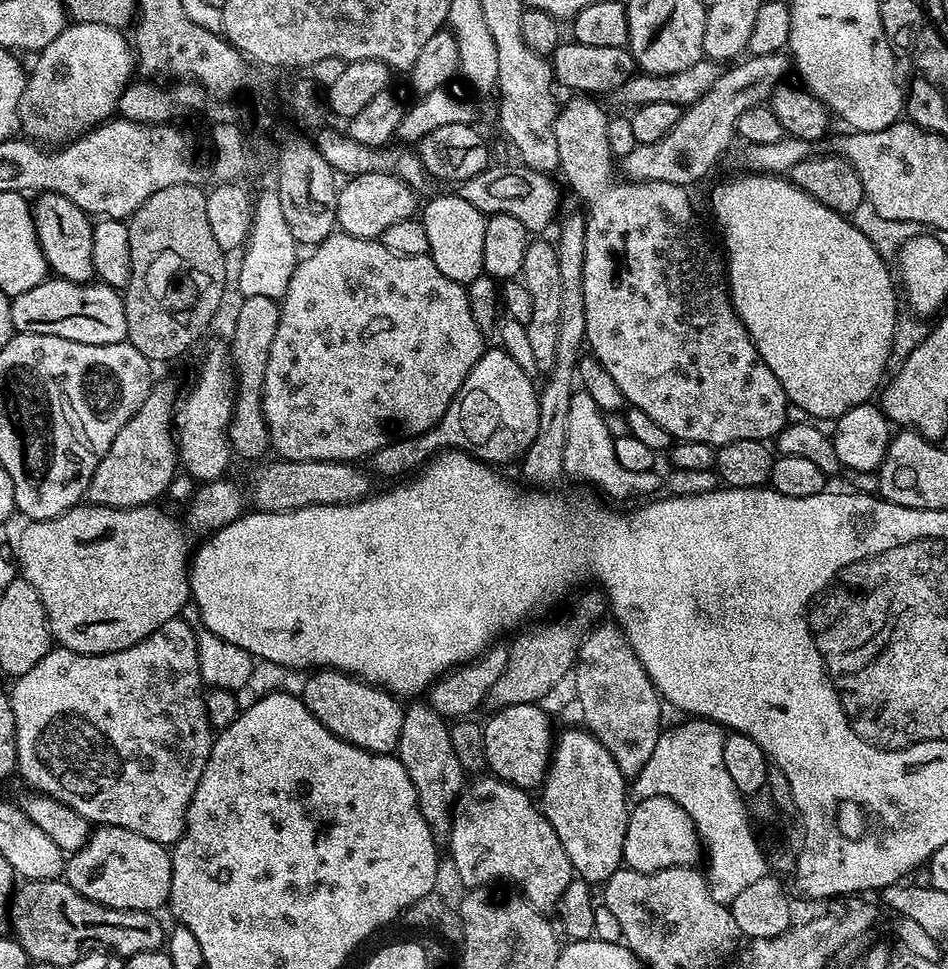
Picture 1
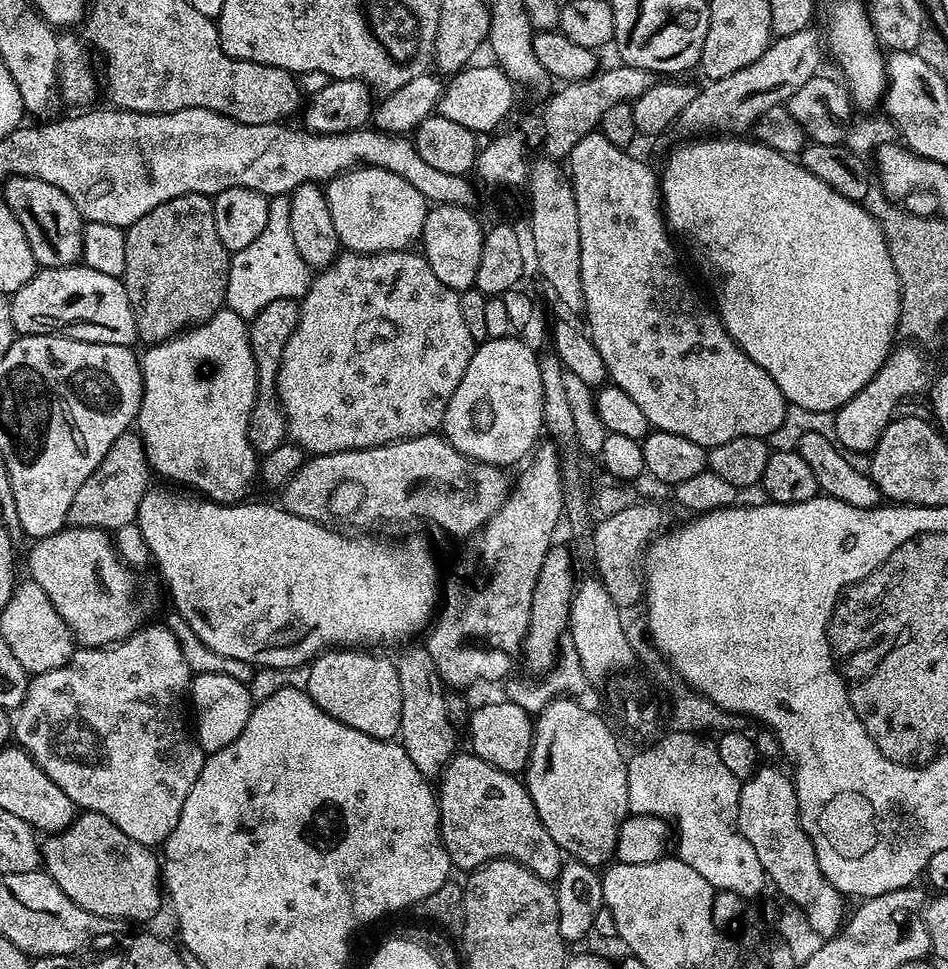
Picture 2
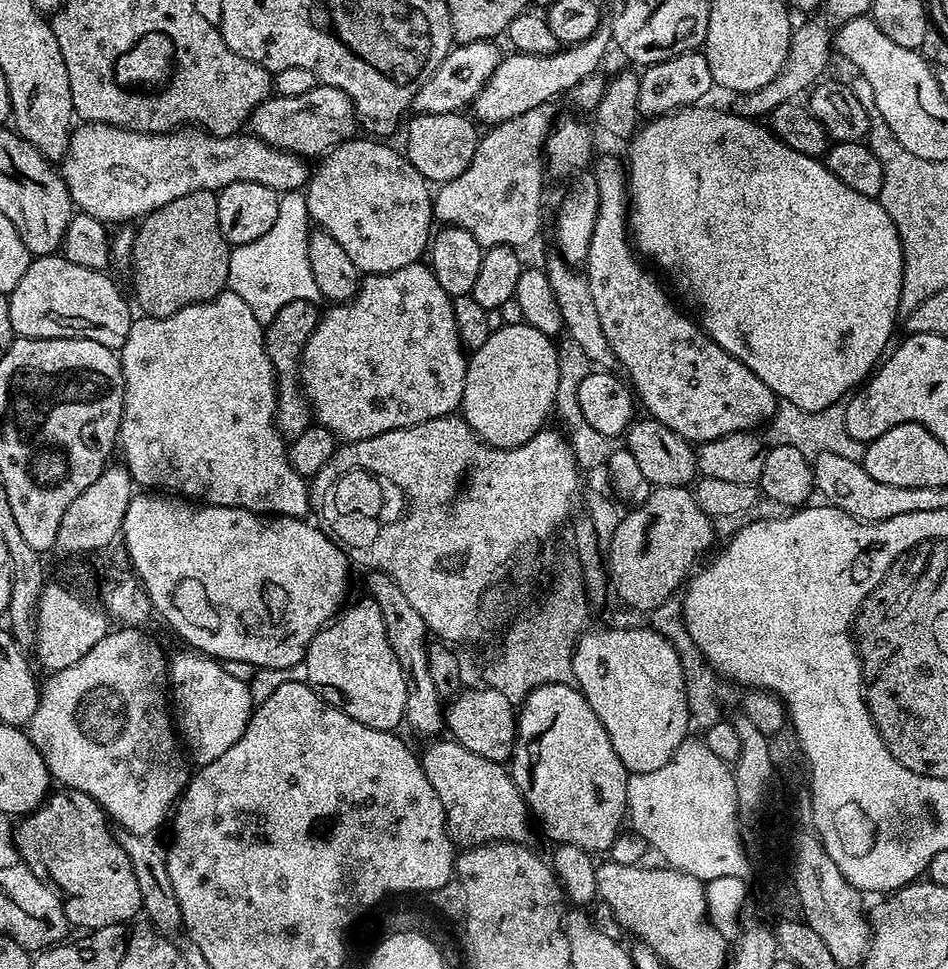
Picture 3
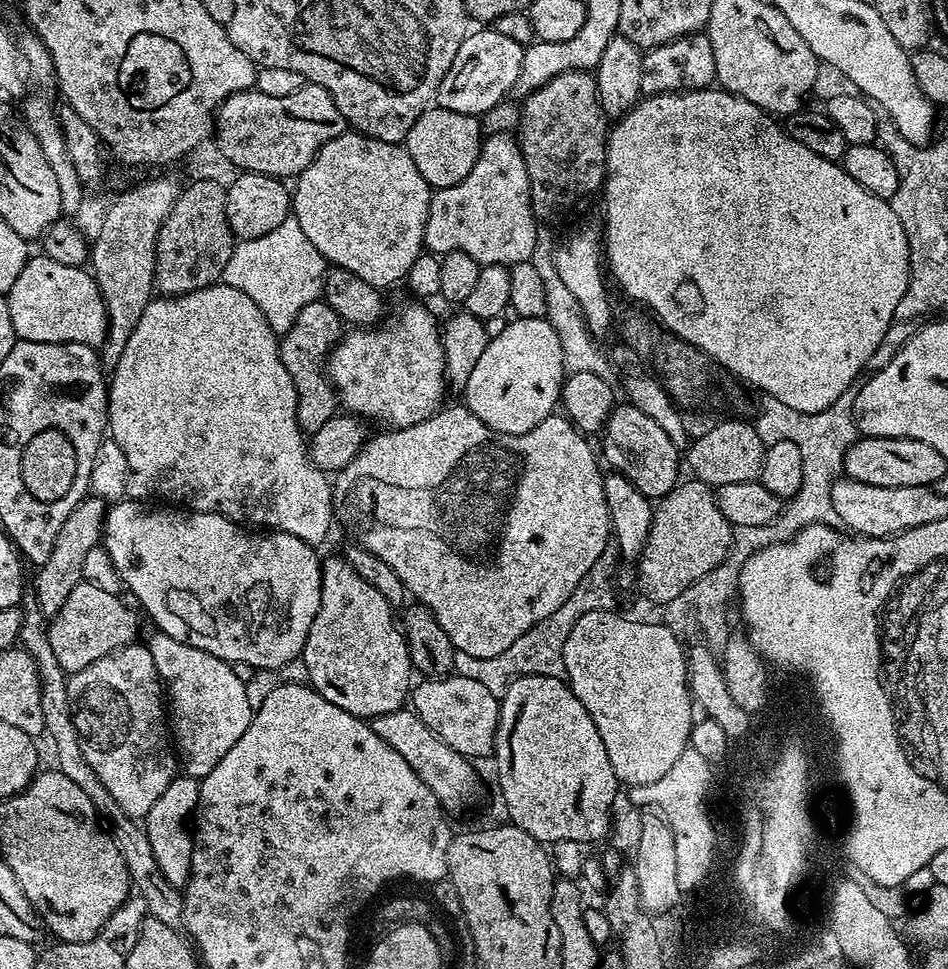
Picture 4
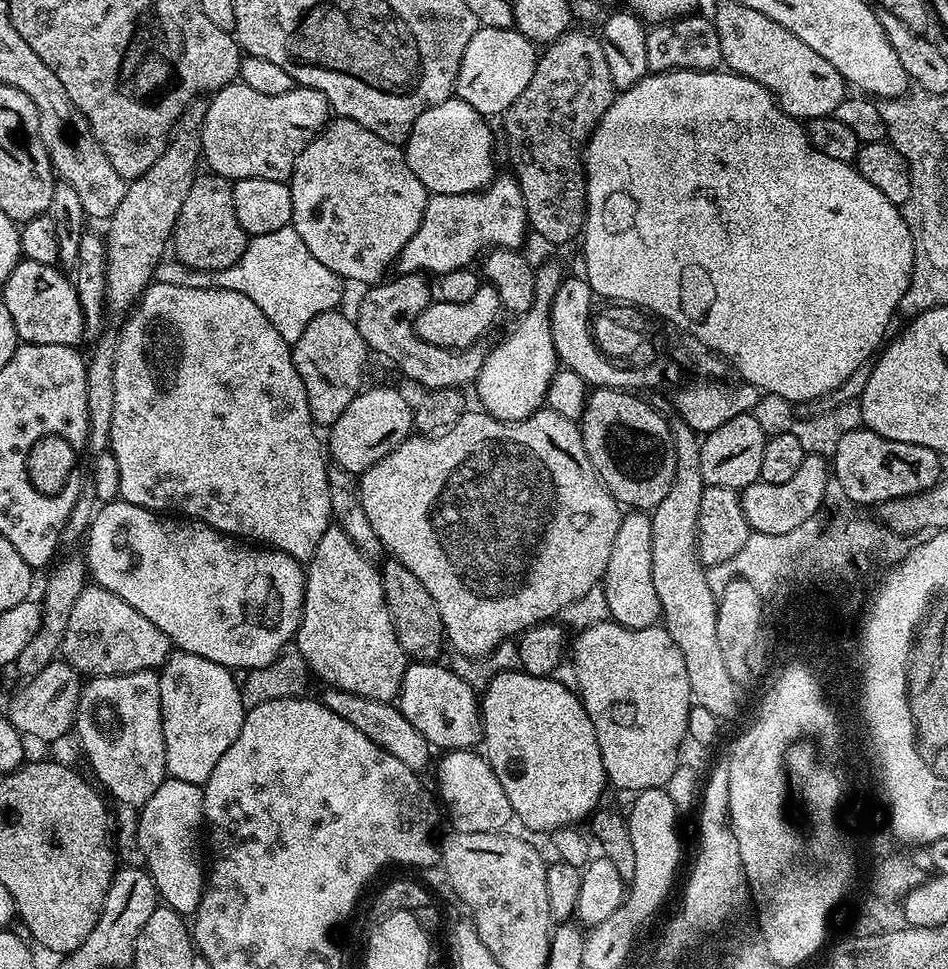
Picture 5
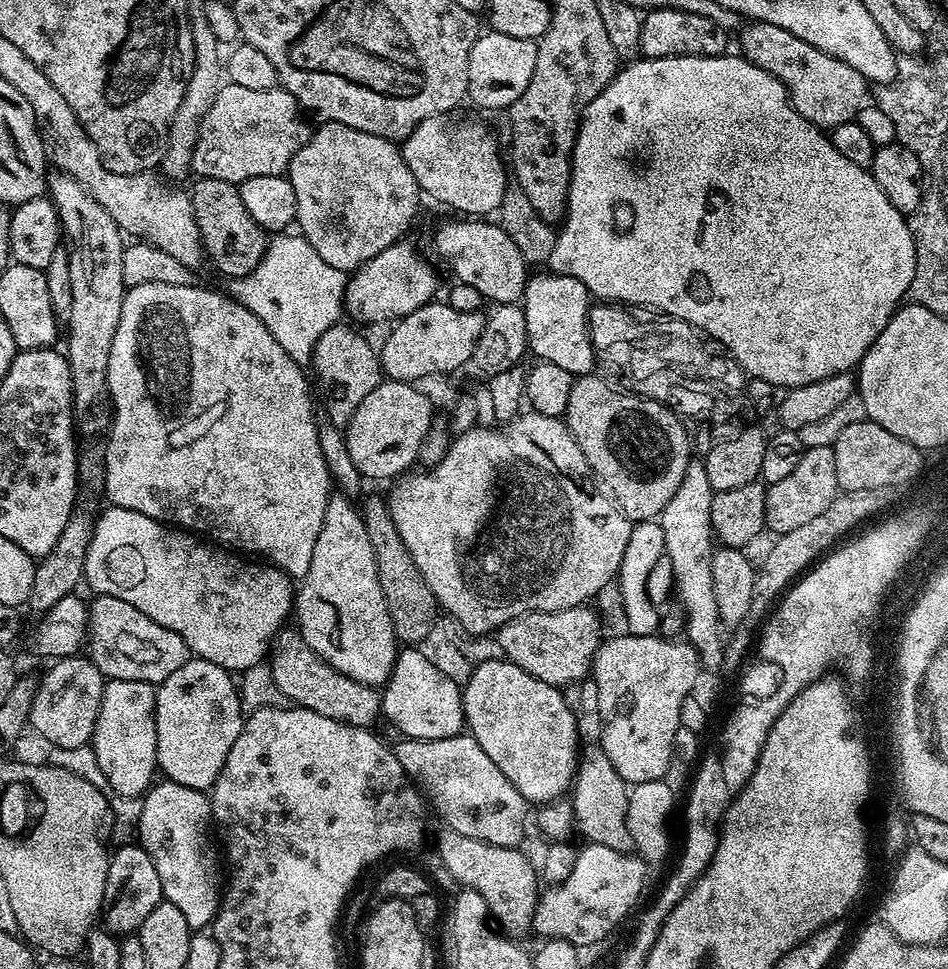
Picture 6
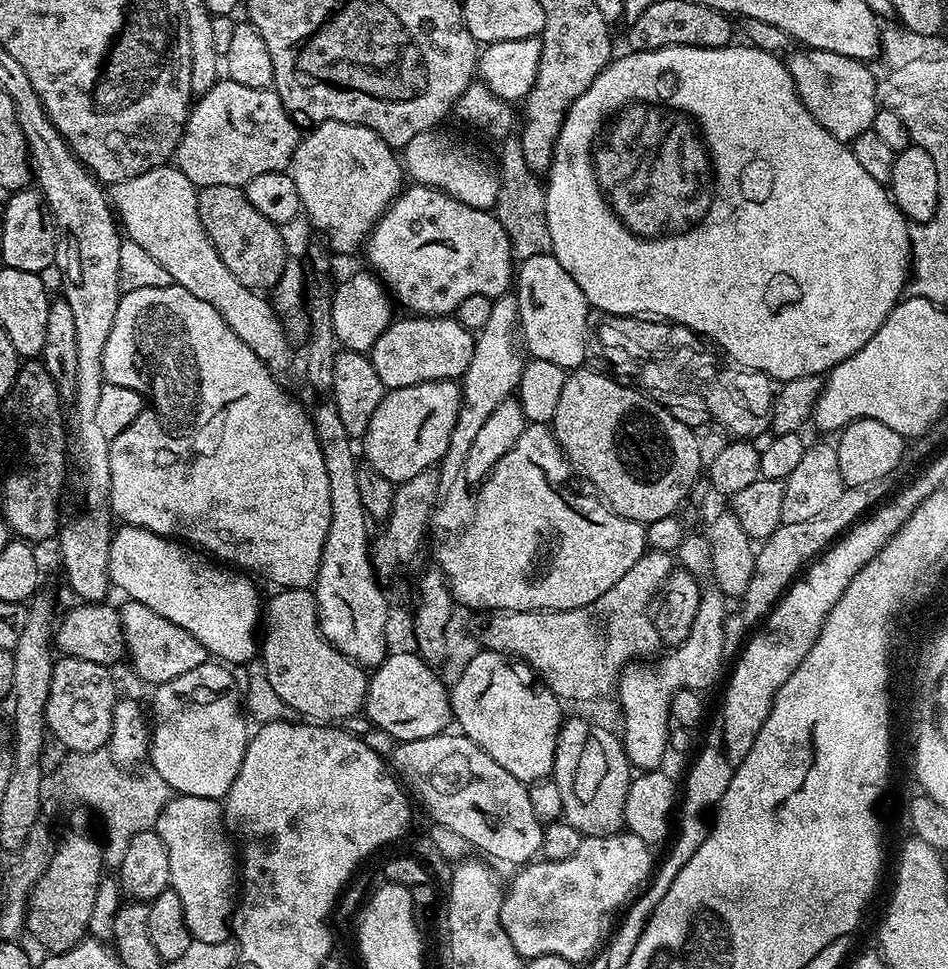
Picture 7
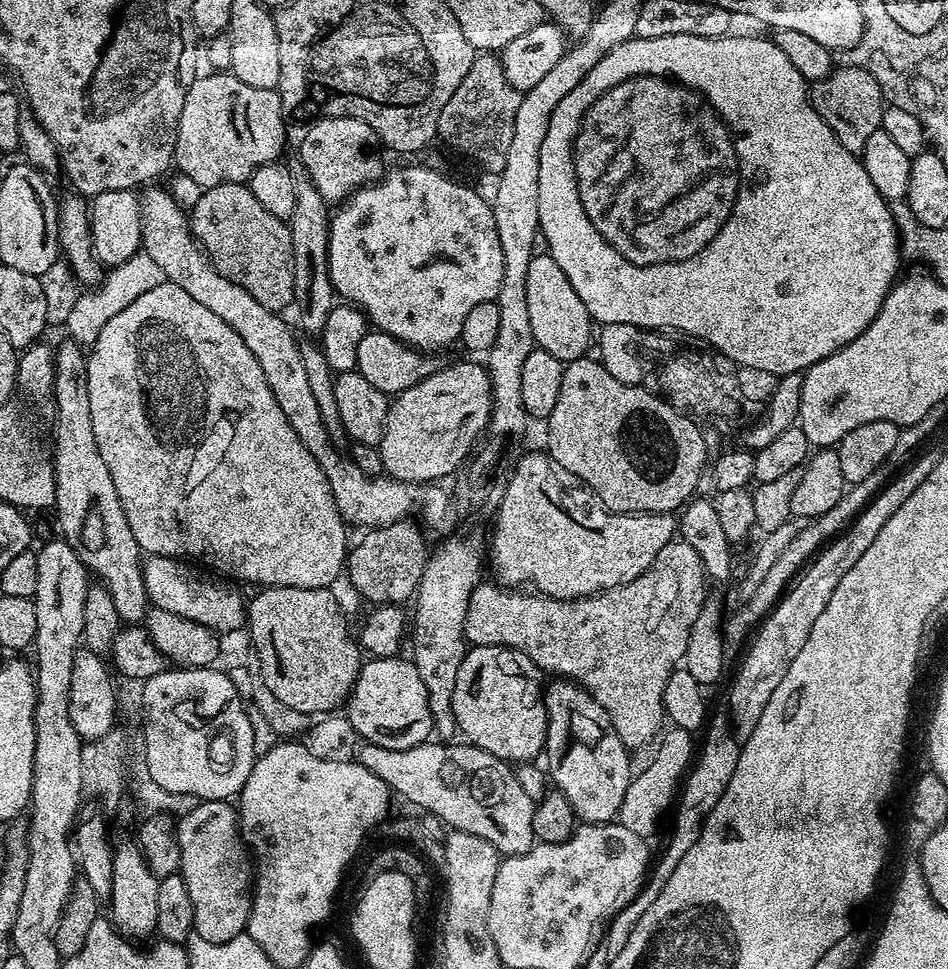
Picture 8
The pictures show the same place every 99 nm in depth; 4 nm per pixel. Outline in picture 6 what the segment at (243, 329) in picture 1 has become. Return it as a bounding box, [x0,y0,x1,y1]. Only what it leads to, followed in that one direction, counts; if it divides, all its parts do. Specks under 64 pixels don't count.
[310,322,382,430]

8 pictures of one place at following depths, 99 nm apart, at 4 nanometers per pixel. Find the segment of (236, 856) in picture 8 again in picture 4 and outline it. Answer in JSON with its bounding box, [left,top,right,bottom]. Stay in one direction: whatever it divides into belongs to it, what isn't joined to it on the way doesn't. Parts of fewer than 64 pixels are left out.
[142,774,200,889]

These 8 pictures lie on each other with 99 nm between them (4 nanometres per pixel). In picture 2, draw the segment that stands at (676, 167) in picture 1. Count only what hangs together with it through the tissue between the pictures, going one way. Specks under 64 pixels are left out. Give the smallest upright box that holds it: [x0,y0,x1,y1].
[678,27,822,137]

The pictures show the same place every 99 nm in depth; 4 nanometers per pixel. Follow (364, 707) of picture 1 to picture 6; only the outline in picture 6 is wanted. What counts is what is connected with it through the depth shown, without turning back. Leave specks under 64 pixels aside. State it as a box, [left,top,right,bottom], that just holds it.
[294,495,398,689]

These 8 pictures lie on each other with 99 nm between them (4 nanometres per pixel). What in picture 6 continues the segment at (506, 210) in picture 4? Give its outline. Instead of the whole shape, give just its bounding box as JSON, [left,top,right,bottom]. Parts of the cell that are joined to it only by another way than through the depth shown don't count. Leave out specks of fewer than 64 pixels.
[344,241,436,324]

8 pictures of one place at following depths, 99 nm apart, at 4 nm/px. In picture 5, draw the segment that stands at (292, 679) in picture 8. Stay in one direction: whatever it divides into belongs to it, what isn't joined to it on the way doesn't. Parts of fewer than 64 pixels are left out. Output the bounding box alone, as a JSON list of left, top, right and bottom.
[322,686,430,774]

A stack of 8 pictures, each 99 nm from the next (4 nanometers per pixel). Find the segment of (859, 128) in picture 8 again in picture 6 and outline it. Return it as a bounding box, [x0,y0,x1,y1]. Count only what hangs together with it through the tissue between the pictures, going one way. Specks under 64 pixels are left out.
[738,22,869,130]

